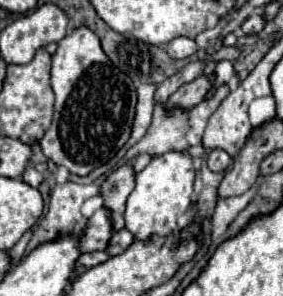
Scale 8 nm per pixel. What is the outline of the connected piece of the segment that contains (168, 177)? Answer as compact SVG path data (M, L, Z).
M166 152L158 158L152 158L150 164L136 174L136 186L126 200L126 228L134 234L136 240L146 240L150 236L168 236L176 230L176 220L182 216L194 196L196 166L188 152Z

